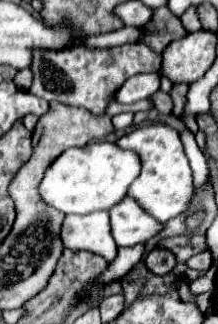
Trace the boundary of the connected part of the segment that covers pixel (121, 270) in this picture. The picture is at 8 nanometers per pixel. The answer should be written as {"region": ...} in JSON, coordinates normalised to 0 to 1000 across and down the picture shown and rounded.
{"region":[[[670,750],[651,756],[615,756],[615,762],[541,762],[541,787],[532,799],[495,818],[495,830],[459,849],[459,867],[505,873],[523,861],[560,861],[661,787],[670,775]]]}

